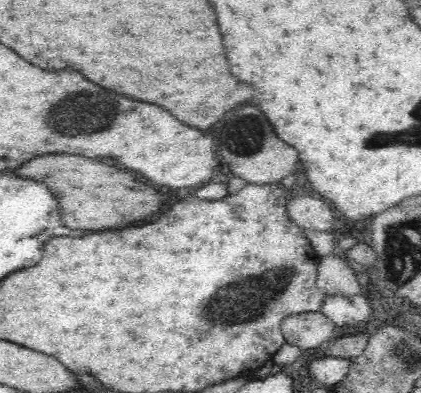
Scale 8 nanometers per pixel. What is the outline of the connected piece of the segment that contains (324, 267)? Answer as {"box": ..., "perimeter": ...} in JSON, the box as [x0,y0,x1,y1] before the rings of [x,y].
{"box":[316,255,362,296],"perimeter":[[[328,255],[320,258],[316,272],[317,288],[327,295],[353,296],[362,286],[351,261]]]}

